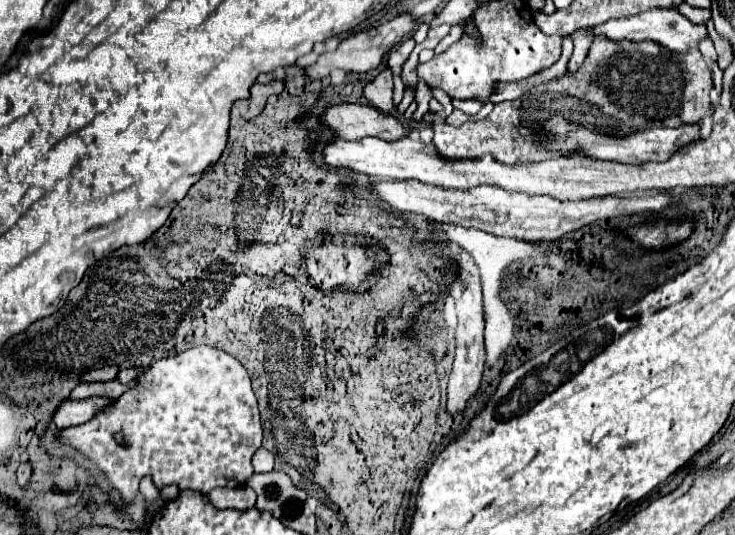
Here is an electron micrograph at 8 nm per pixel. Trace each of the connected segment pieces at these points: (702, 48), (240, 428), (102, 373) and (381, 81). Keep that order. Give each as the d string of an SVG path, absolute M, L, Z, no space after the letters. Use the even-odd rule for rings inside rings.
M707 36L699 43L698 49L705 60L709 63L717 61L718 55L716 53L714 44L709 36Z
M192 347L174 357L164 357L152 363L148 373L138 379L138 385L126 391L116 403L98 413L92 421L64 429L60 439L72 445L76 451L92 459L124 499L132 499L138 493L138 483L144 475L152 475L158 489L178 483L180 489L194 489L210 493L214 487L242 487L254 473L252 455L260 447L262 427L256 397L250 385L246 369L222 349ZM122 431L126 447L114 441L114 433Z
M104 367L104 369L98 369L98 371L90 371L82 377L82 381L108 381L108 379L116 379L118 375L118 367Z
M384 69L372 81L372 85L366 85L364 97L370 101L370 105L374 105L376 109L380 109L384 113L390 113L394 109L394 103L392 103L392 73L390 73L390 69Z

